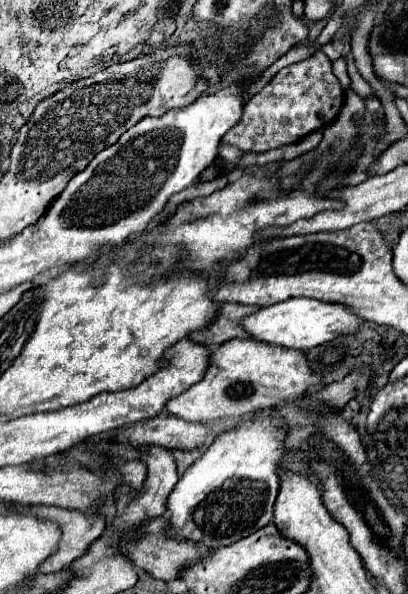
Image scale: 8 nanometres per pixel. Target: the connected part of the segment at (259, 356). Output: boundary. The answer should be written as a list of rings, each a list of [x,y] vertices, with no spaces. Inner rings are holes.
[[[232,338],[210,352],[206,374],[198,384],[166,402],[166,414],[200,424],[226,416],[242,418],[264,408],[274,408],[284,398],[304,396],[306,390],[318,386],[320,380],[298,350],[276,350],[276,346],[264,346],[250,338]]]

